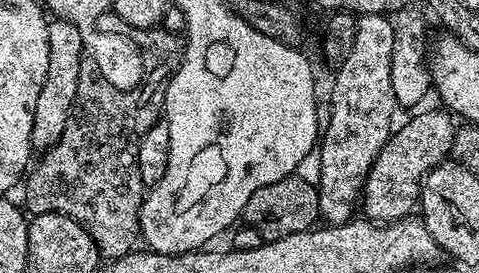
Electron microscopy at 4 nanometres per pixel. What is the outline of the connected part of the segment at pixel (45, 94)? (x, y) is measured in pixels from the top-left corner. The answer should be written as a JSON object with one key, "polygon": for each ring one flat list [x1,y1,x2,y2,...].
{"polygon":[[51,19,48,23,48,74,44,74,44,86,40,86,40,98,36,98,36,114,32,114,31,149,45,153,64,134,70,111,76,102,76,85,84,67,84,45,80,30,67,20]]}

